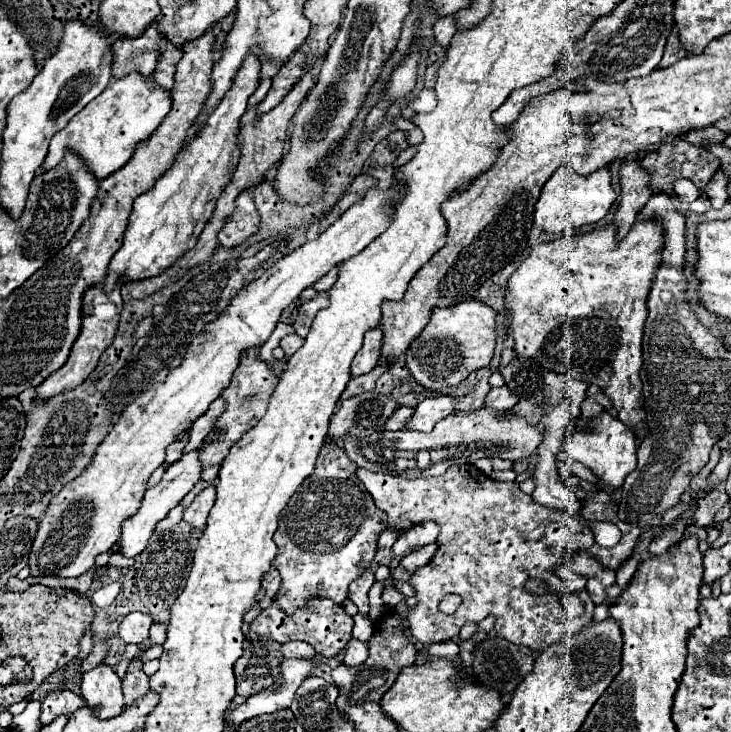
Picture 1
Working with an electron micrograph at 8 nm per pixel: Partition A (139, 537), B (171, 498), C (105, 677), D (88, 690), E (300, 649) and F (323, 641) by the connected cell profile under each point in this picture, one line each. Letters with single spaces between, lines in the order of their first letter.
A B
C D
E
F

